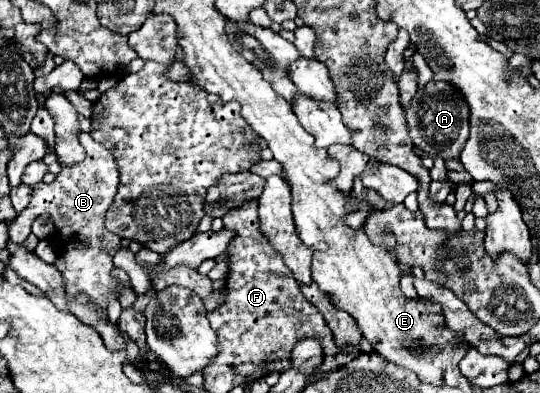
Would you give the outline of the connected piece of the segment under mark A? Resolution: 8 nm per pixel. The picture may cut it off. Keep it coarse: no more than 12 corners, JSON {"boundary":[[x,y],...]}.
{"boundary":[[428,81],[404,109],[414,147],[458,159],[470,135],[468,103]]}

